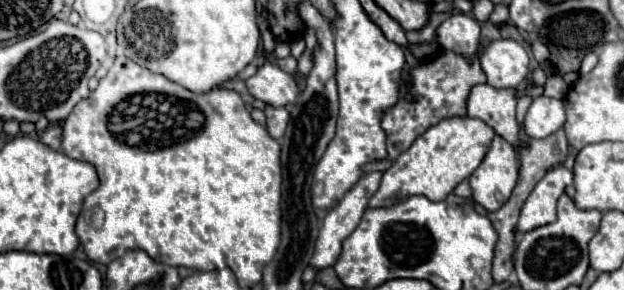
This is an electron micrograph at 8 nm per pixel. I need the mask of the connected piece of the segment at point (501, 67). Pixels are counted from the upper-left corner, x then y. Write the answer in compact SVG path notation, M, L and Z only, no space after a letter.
M498 39L484 45L480 65L492 87L518 87L528 75L528 53L514 39Z

